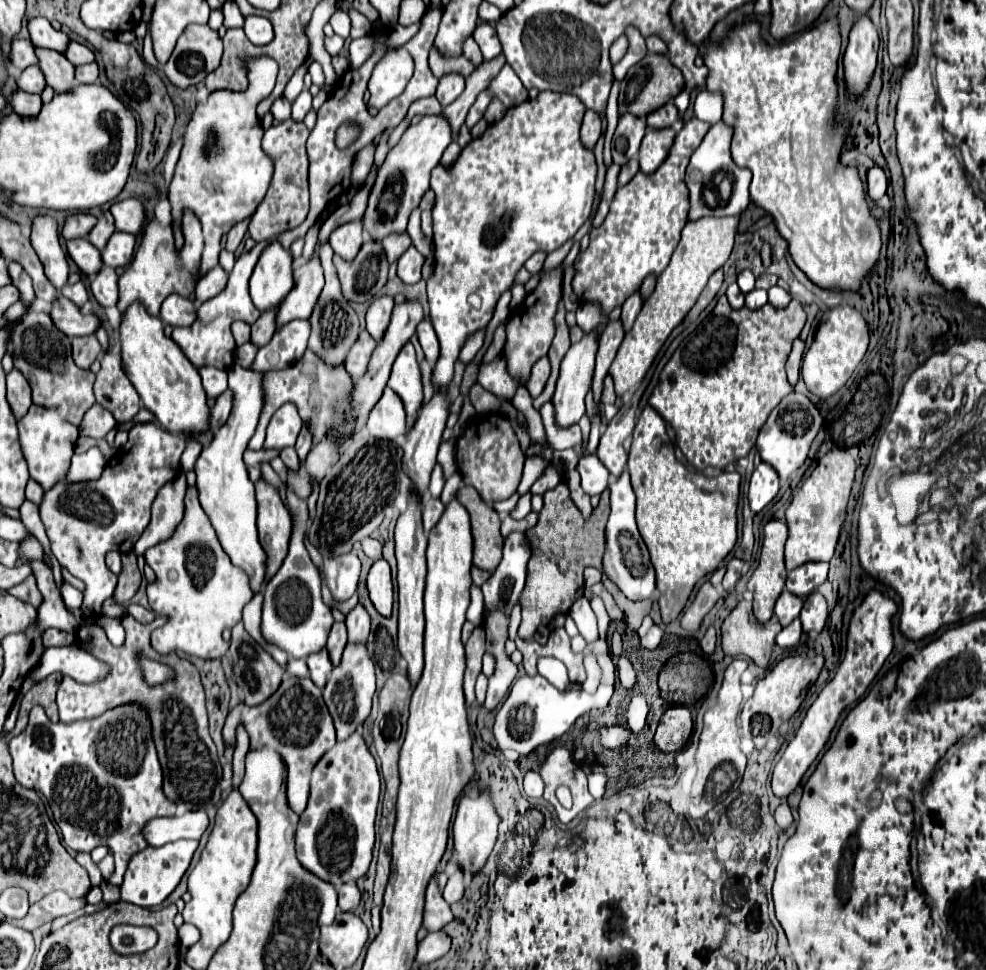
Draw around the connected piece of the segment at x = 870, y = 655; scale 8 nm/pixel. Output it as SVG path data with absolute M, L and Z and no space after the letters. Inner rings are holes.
M872 591L862 601L862 605L854 611L852 621L850 621L850 629L848 629L848 647L846 647L844 661L840 663L836 675L826 683L826 687L822 689L818 699L812 703L812 707L808 709L802 725L798 727L794 739L788 743L782 759L778 761L778 765L774 769L772 791L776 797L788 797L798 787L804 773L810 769L810 765L816 761L818 753L828 743L830 733L836 727L842 711L846 707L854 705L866 693L866 689L870 687L870 683L878 675L880 667L884 665L886 657L890 655L890 651L894 647L892 621L890 621L894 613L896 613L896 603L878 591Z

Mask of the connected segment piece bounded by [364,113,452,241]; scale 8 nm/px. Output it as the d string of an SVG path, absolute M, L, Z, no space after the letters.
M424 115L418 125L410 125L396 147L390 149L386 161L378 169L372 187L368 209L364 213L364 239L382 241L390 233L402 233L408 225L408 215L420 205L422 195L430 189L430 171L438 165L444 149L452 143L452 131L444 115Z

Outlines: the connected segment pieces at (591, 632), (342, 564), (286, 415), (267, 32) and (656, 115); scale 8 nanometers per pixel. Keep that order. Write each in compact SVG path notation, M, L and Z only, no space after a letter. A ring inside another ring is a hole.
M586 597L579 598L570 609L570 617L576 621L580 635L592 643L598 639L598 627L596 627L596 615Z
M354 553L336 559L324 559L322 569L326 573L328 587L338 601L350 599L356 593L360 577L360 559Z
M292 403L282 405L270 419L266 429L264 449L282 449L296 443L296 437L302 429L302 419Z
M248 15L244 21L244 33L246 37L254 43L254 45L266 45L272 41L274 33L272 33L272 25L266 17L258 17L258 15Z
M666 103L664 107L652 111L652 115L646 117L646 123L654 129L664 129L676 121L676 115L678 115L678 109L674 107L674 103Z

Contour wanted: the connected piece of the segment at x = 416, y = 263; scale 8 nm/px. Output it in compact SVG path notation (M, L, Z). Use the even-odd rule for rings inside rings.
M410 245L406 253L398 259L398 277L404 283L418 283L422 265L424 265L424 257L416 251L414 245Z

